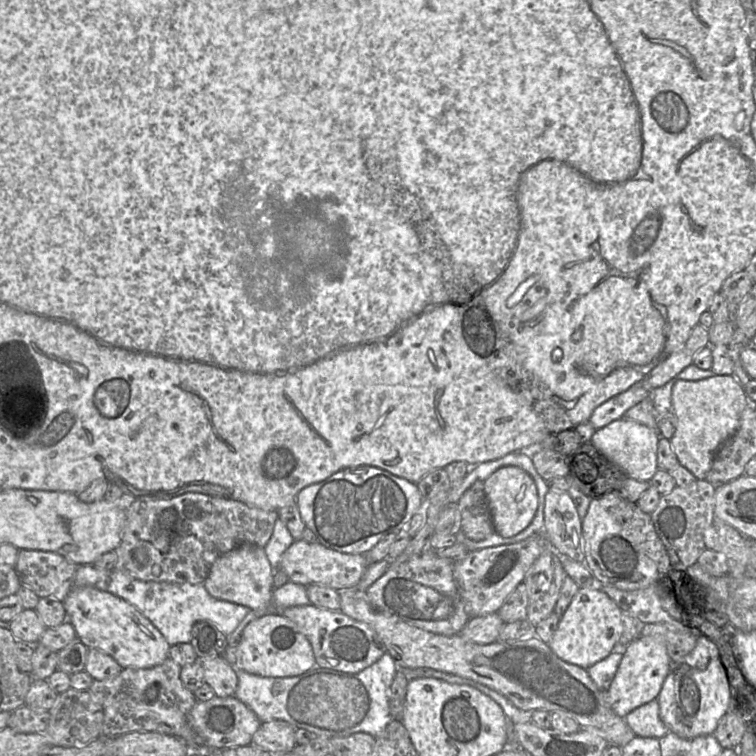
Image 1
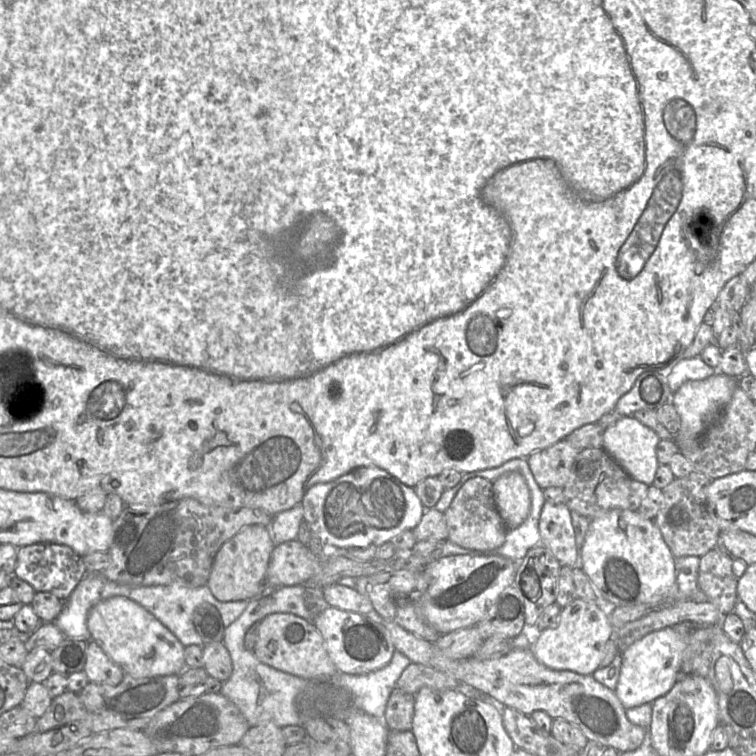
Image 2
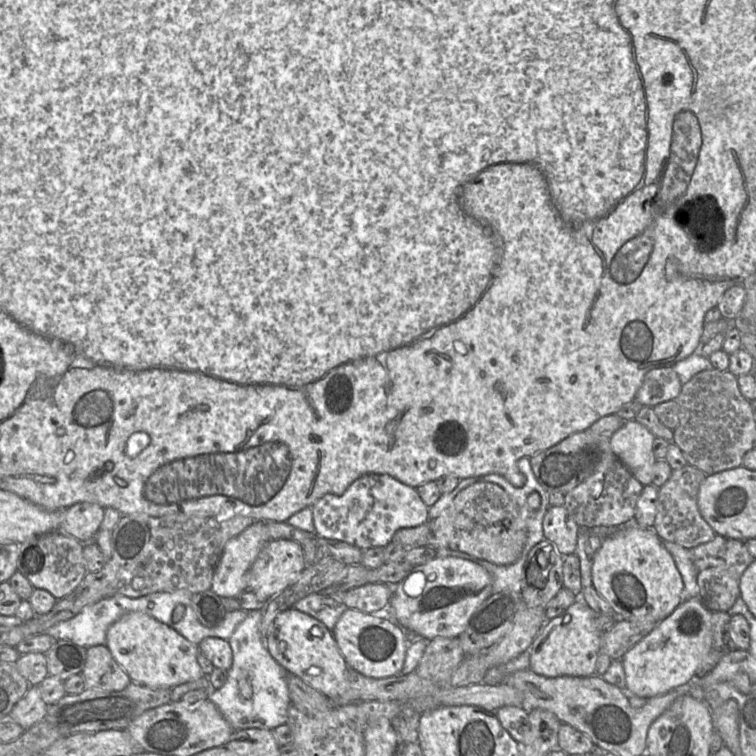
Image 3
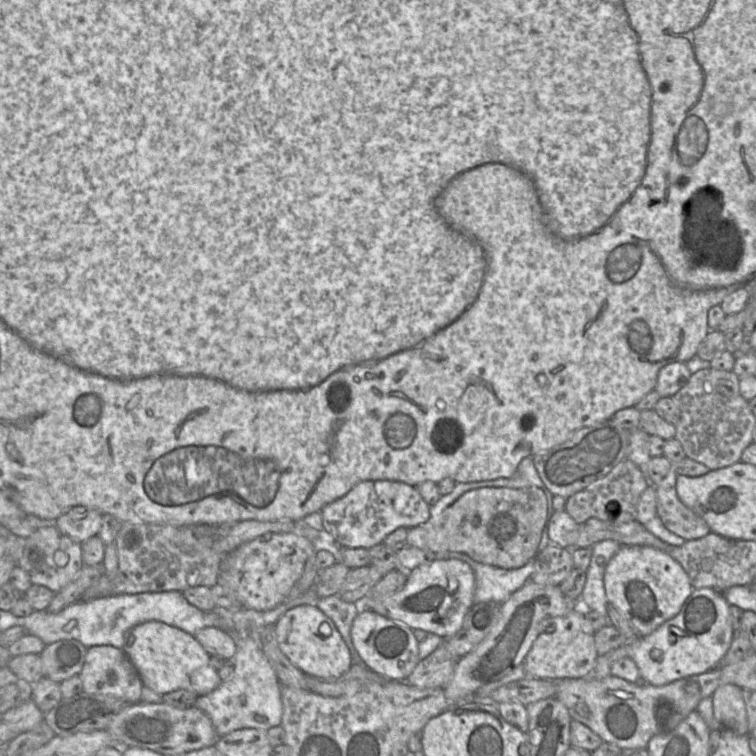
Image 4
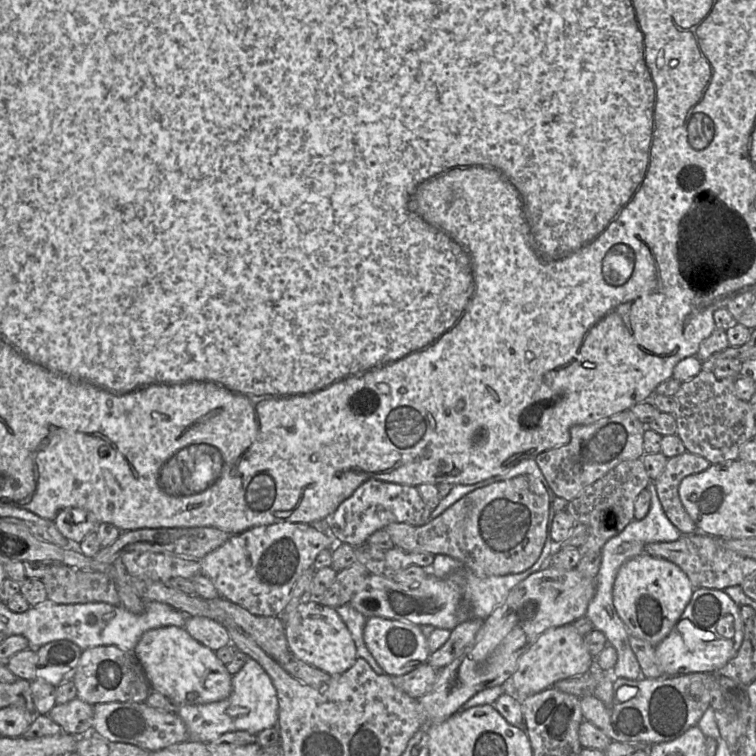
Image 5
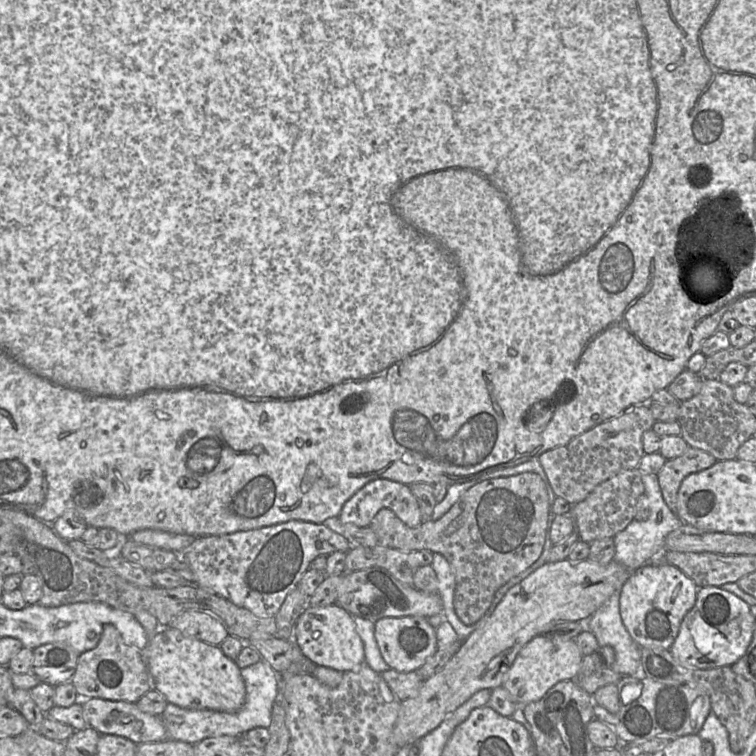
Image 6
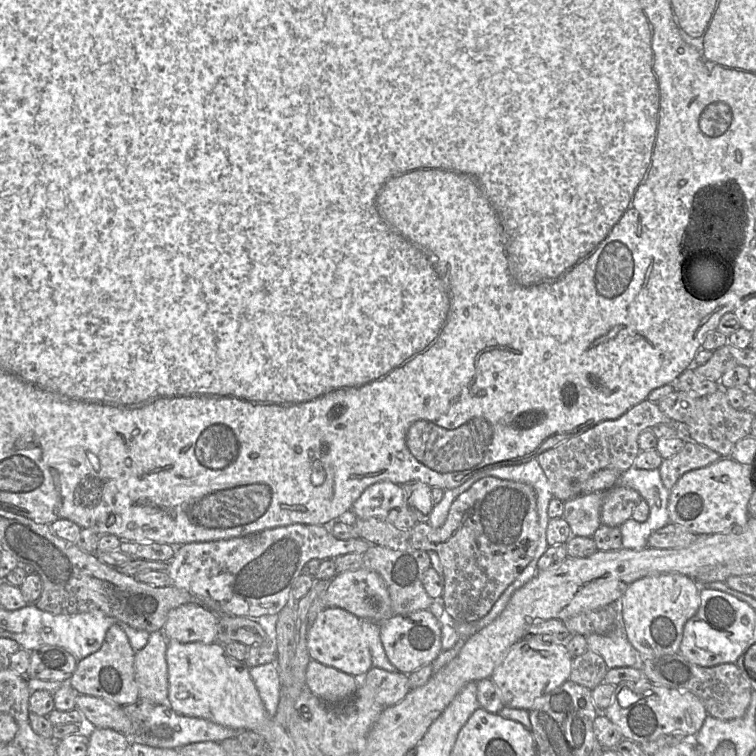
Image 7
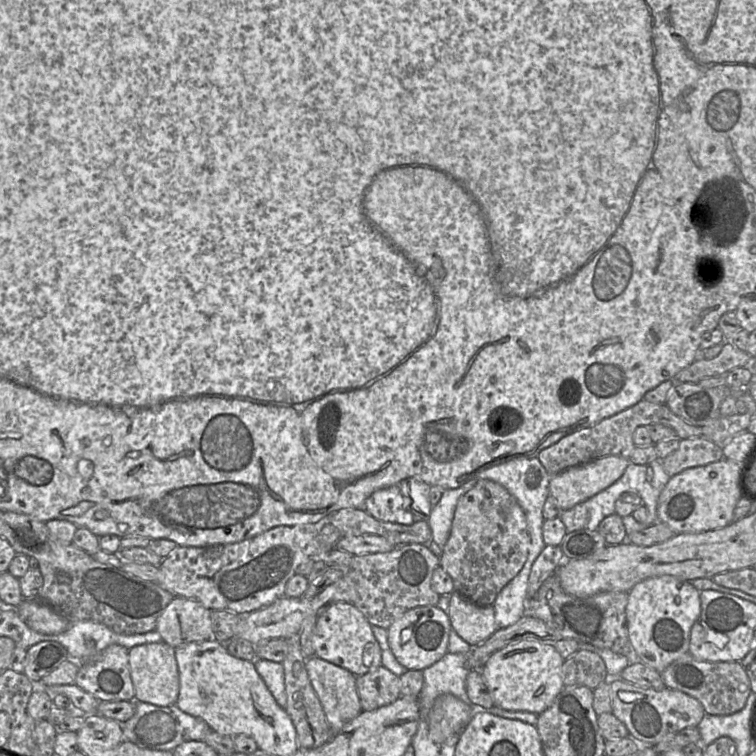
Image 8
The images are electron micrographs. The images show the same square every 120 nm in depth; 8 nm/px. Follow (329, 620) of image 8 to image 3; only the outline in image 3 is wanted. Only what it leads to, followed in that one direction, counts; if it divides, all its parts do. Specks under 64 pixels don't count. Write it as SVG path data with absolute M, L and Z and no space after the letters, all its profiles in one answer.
M291 607L280 612L269 627L266 649L287 672L325 695L334 705L340 705L347 690L348 666L330 631L322 622Z

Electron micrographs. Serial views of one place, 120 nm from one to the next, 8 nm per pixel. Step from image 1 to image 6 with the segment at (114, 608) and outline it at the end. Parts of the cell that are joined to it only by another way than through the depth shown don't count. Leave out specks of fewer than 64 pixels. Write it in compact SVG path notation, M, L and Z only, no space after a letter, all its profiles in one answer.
M163 627L141 651L143 651L143 657L146 659L146 665L152 677L152 687L164 695L168 703L185 709L209 709L223 712L236 712L245 703L246 689L240 668L235 661L226 657L217 645L189 637L178 629Z

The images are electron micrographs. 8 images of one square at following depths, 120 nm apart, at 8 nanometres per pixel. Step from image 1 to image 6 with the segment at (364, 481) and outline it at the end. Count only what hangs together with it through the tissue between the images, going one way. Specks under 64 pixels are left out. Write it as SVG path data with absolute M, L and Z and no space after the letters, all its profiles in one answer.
M377 479L365 484L355 492L343 505L337 516L343 524L354 524L357 527L368 527L381 509L390 509L408 527L417 527L423 522L418 502L409 485L387 479Z

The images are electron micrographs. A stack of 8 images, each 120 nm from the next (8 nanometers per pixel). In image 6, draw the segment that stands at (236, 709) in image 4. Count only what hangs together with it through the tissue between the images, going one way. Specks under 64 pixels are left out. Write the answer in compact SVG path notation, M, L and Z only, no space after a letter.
M260 660L246 668L240 669L245 683L246 699L243 706L236 712L223 712L209 709L185 709L168 703L162 713L161 720L166 729L166 738L190 744L212 737L239 736L243 737L249 730L263 727L269 728L273 703L278 692L278 673L265 660Z

